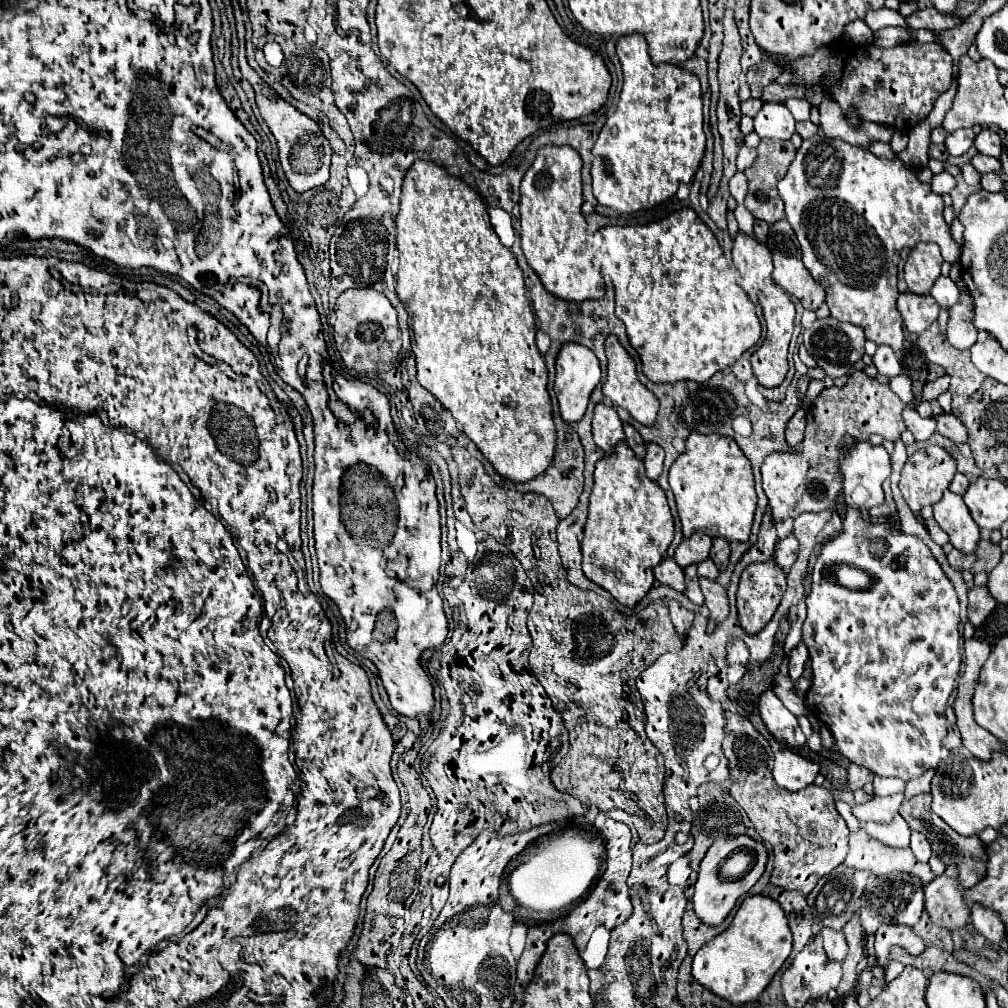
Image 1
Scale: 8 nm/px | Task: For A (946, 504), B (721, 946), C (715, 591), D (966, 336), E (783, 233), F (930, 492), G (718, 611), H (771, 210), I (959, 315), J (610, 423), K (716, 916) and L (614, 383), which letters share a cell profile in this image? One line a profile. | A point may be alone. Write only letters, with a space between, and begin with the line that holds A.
A
B
C G
D I
E
F
H
J
K
L

